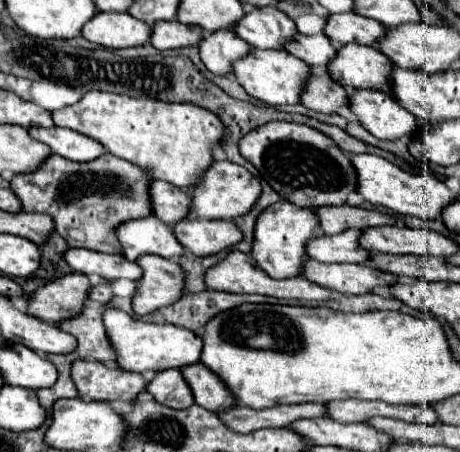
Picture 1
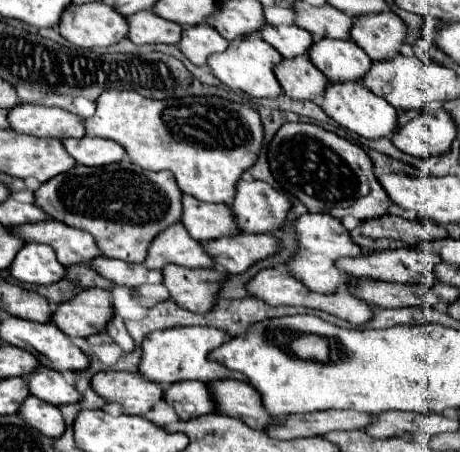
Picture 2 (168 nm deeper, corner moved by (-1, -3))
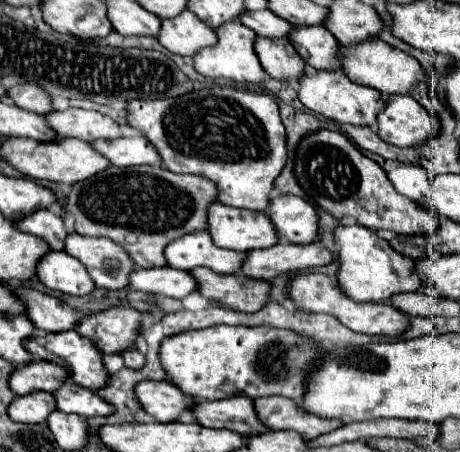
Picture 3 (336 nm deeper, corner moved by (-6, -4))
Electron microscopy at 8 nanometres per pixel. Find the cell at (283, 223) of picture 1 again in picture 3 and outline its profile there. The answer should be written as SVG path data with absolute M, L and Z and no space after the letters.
M342 226L334 228L334 242L338 248L338 272L336 284L340 290L356 302L386 302L398 292L416 292L422 288L422 280L414 274L414 260L396 254L386 240L378 238L374 230L364 226Z

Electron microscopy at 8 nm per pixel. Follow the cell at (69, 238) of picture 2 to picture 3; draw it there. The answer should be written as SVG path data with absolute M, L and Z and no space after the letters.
M70 232L64 238L64 250L86 266L96 286L108 290L128 286L128 274L134 270L134 262L124 248L112 244L108 238L90 238Z

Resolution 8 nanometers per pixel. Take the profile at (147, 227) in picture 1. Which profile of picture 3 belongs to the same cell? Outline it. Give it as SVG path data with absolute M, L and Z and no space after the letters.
M198 230L170 242L164 250L164 258L168 266L178 270L192 270L196 266L206 266L218 274L234 274L240 268L244 254L212 246L208 232Z

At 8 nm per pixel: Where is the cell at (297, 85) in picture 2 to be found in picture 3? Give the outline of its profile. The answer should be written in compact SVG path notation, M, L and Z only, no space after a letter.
M258 36L254 48L270 78L296 82L304 76L306 64L290 42L264 42L264 38Z

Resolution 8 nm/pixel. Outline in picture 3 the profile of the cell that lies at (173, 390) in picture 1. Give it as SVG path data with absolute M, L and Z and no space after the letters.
M232 396L210 402L194 402L190 408L196 422L208 428L226 428L238 434L258 434L268 428L262 426L248 396Z

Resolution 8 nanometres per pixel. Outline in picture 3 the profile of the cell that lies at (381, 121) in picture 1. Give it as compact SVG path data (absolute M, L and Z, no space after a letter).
M340 70L338 72L318 72L316 76L304 74L304 78L300 80L298 98L308 110L322 114L334 122L366 126L366 128L374 126L378 122L378 116L386 108L386 100L382 98L382 94L378 90L350 82L350 78Z

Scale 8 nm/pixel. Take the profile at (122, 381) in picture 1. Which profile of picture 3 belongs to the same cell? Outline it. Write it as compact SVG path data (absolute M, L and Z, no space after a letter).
M142 380L136 384L136 398L142 408L158 422L174 422L182 410L192 406L192 398L186 398L178 386L168 380Z

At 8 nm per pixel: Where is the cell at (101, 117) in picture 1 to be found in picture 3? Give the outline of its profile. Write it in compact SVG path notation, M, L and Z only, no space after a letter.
M212 86L194 90L180 98L166 100L128 100L126 122L130 128L142 132L144 138L156 146L162 166L174 174L198 174L216 184L216 200L226 206L266 210L274 180L286 164L286 132L278 114L278 104L268 94L236 90L226 86Z

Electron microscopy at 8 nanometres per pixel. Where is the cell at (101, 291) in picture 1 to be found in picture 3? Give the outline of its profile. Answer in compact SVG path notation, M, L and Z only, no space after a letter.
M132 348L132 350L124 350L122 354L124 362L128 368L138 368L138 366L144 366L144 354L138 350L138 348Z

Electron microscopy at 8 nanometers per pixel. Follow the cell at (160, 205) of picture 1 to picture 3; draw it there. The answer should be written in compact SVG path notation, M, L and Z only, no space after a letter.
M212 202L206 212L206 224L216 246L236 252L268 248L278 242L270 218L258 210L240 210Z

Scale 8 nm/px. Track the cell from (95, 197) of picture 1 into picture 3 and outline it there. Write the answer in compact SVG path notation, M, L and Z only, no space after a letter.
M110 166L104 172L72 184L72 190L66 198L66 212L76 218L76 232L82 236L104 236L122 246L136 268L154 268L164 266L164 248L180 238L182 234L204 230L204 210L208 202L216 200L216 186L210 180L204 180L194 174L174 174L162 166L128 166L116 168Z

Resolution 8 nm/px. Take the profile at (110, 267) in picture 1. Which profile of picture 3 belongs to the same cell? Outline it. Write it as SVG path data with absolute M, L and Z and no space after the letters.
M168 266L134 270L130 274L130 286L140 292L162 294L170 298L184 298L196 290L196 282L188 272Z

